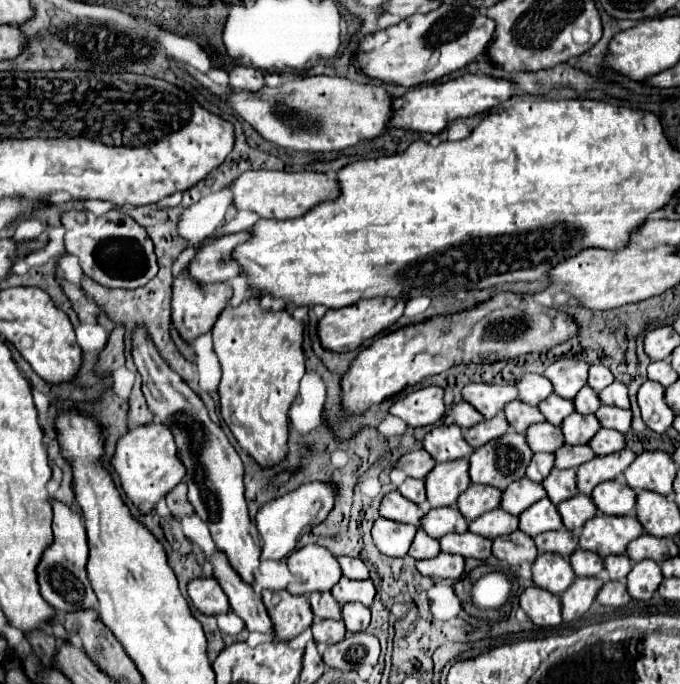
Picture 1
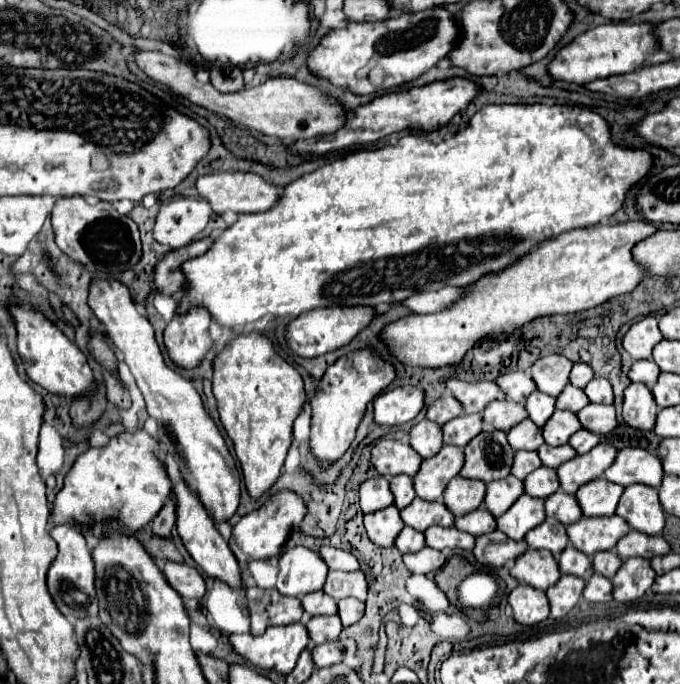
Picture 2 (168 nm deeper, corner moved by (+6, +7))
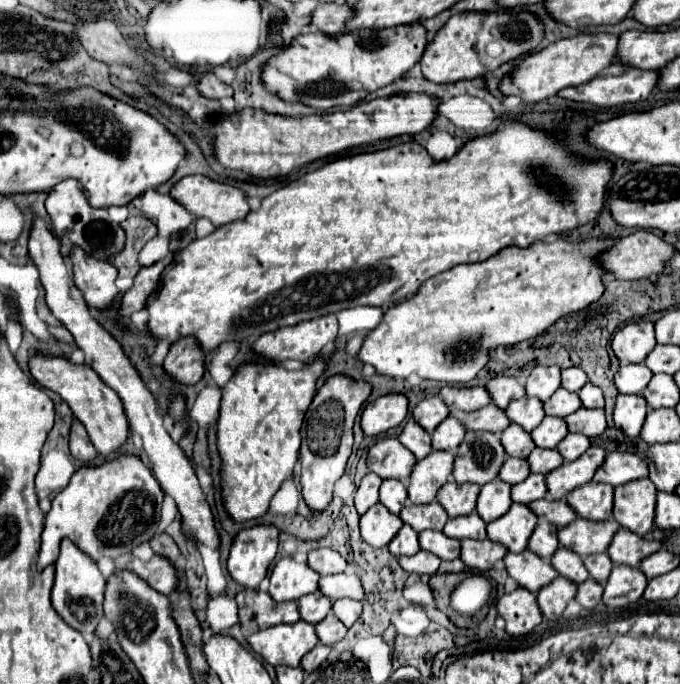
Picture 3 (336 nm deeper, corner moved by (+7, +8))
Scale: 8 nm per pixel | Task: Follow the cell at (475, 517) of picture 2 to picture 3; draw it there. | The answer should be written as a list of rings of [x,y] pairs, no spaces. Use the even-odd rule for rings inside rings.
[[[471,512],[467,516],[459,516],[459,518],[449,518],[443,532],[451,538],[475,538],[475,540],[483,540],[487,538],[485,532],[487,524],[483,522],[483,518],[477,512]]]

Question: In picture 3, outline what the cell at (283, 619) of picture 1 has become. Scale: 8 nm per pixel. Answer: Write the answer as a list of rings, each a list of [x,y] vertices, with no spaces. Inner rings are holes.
[[[245,588],[235,600],[239,606],[239,622],[249,632],[265,630],[275,624],[293,624],[301,618],[295,600],[275,602],[269,592]]]

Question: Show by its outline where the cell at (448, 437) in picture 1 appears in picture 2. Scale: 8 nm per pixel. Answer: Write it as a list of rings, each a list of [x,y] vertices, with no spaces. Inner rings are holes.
[[[422,419],[410,429],[410,445],[422,459],[428,459],[442,449],[442,429]]]

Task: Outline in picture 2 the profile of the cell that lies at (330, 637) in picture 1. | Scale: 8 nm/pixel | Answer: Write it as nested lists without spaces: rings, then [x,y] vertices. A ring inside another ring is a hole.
[[[338,615],[310,617],[310,621],[306,623],[306,629],[310,633],[312,643],[318,645],[318,643],[326,643],[326,641],[338,639],[338,635],[342,631],[342,623],[340,623],[340,617]]]

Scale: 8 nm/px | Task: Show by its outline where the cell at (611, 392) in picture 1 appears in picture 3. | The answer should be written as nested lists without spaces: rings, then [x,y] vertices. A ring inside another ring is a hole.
[[[587,382],[581,392],[579,392],[579,398],[583,402],[585,408],[603,408],[603,392],[599,386]]]

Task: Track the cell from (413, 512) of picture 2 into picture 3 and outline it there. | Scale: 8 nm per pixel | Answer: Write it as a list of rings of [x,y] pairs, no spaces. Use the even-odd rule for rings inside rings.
[[[431,502],[431,504],[423,504],[423,506],[407,504],[399,516],[405,524],[413,526],[415,532],[427,530],[427,528],[443,530],[443,526],[447,522],[447,512],[439,502]]]

